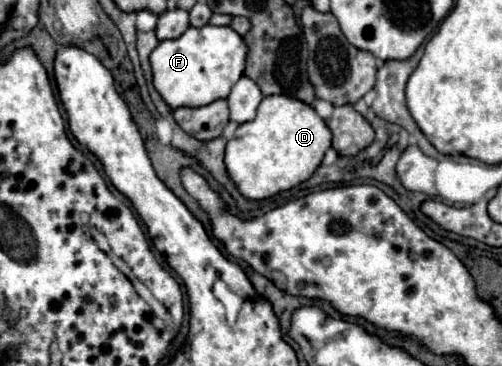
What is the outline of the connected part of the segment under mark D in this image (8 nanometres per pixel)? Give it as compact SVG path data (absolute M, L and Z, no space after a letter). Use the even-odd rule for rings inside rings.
M269 95L257 107L257 117L239 125L235 137L227 141L225 165L229 177L235 181L237 189L249 199L267 199L279 191L287 191L301 181L309 179L321 165L325 151L331 147L331 131L325 121L315 113L315 109L299 99L287 95Z

